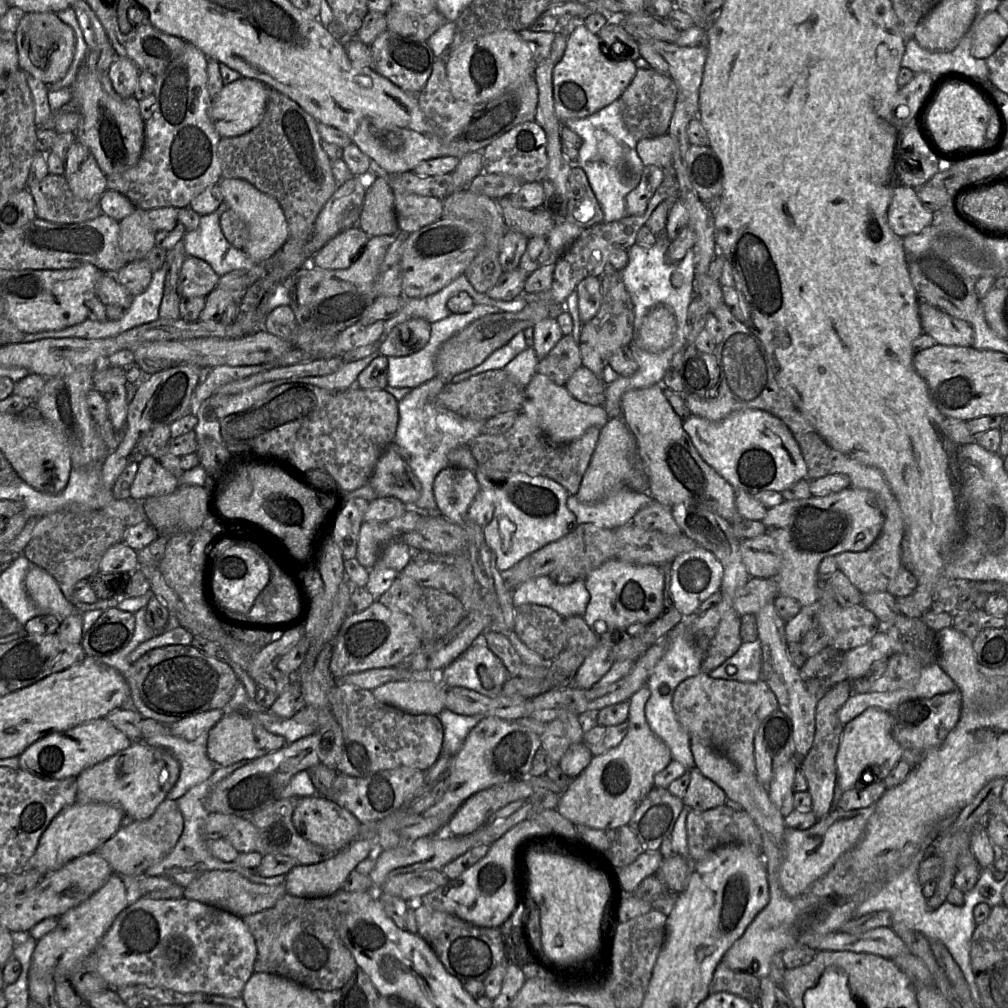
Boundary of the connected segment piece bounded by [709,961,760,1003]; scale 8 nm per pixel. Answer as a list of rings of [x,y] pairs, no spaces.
[[[720,962],[715,969],[709,985],[710,994],[730,992],[749,1002],[756,1002],[759,997],[759,978],[745,971],[734,971],[726,963]]]

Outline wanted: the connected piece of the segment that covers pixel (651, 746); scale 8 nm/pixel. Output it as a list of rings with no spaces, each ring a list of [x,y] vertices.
[[[640,688],[628,700],[628,732],[617,746],[592,758],[590,764],[572,778],[560,794],[557,810],[573,824],[596,829],[612,829],[623,826],[632,818],[643,798],[654,787],[657,773],[672,760],[667,745],[650,729],[645,717],[645,705],[650,689]]]

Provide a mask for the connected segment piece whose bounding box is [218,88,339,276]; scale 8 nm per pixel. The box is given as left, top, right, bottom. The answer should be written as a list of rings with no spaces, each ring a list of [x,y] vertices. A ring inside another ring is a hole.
[[[269,88],[266,110],[261,123],[241,136],[221,138],[218,144],[222,178],[246,180],[261,192],[274,197],[282,207],[289,228],[289,237],[283,247],[271,257],[268,270],[278,270],[285,276],[306,266],[309,261],[310,258],[305,260],[305,246],[314,234],[318,215],[339,185],[332,173],[332,160],[322,147],[317,124],[318,121],[298,103],[278,90]]]

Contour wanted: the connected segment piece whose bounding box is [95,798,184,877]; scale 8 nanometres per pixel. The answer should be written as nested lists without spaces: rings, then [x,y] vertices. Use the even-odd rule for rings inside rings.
[[[166,798],[146,819],[133,822],[125,818],[121,828],[95,852],[109,863],[114,873],[140,876],[173,849],[183,832],[183,826],[183,816],[177,802]]]

